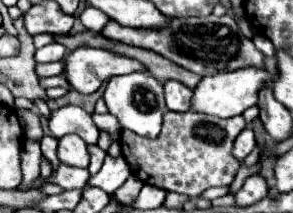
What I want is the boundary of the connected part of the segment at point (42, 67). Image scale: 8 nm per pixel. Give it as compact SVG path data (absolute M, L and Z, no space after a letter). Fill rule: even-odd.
M51 62L51 64L37 64L39 76L57 76L63 72L63 62Z

